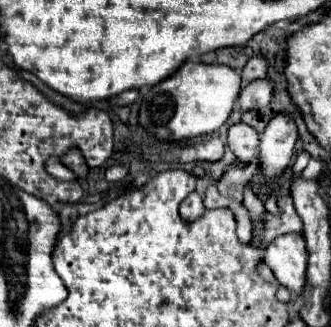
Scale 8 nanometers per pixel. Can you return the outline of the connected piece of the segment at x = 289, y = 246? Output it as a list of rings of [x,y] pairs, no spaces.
[[[288,233],[276,237],[266,247],[266,265],[272,269],[276,279],[292,293],[300,295],[306,283],[306,241],[302,233]]]

